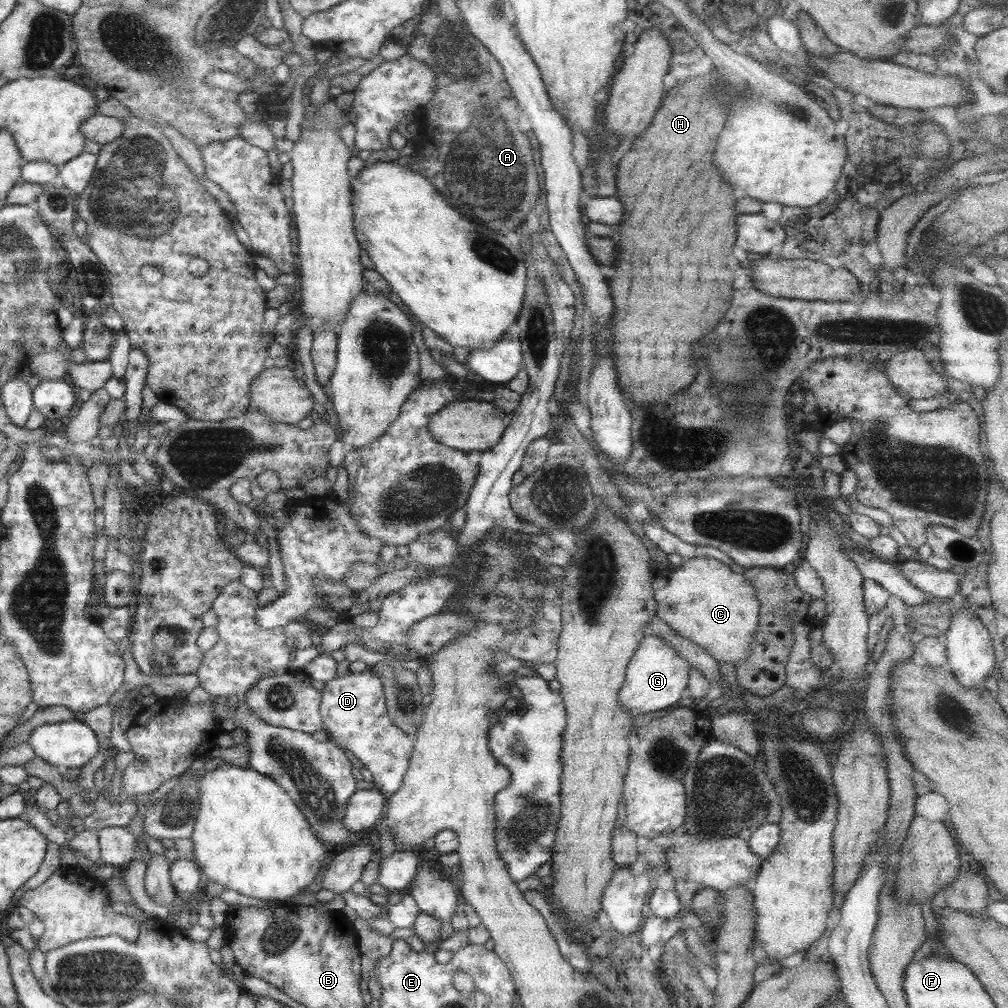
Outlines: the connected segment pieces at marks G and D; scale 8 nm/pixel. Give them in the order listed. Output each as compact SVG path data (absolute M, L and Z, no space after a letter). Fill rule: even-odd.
M645 634L625 670L625 679L618 691L618 702L622 709L630 712L632 718L669 708L681 700L682 692L688 686L690 668L690 663L684 657L680 657L676 649L660 635Z
M372 669L335 676L321 690L319 711L326 731L340 749L352 752L374 777L374 788L386 796L400 789L406 775L414 738L400 730L387 713L383 684Z

